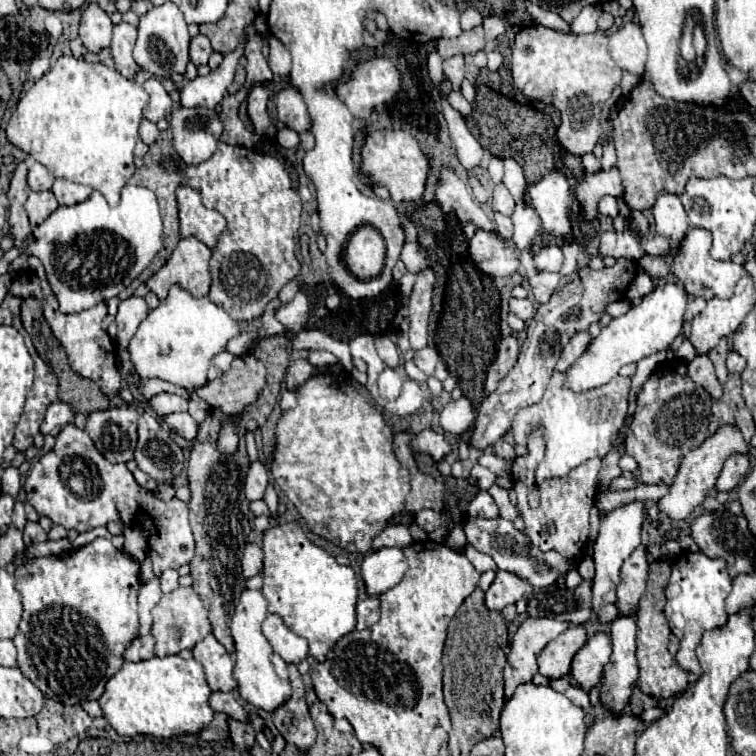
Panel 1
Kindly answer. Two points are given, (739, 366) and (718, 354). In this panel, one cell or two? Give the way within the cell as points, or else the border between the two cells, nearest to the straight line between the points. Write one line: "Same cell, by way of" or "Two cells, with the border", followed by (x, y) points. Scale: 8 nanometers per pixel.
Two cells, with the border (730, 373), (726, 367), (726, 359), (731, 349)

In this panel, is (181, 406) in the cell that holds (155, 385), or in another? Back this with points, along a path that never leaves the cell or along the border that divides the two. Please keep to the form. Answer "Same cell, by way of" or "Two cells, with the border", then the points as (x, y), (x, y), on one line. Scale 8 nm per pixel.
Two cells, with the border (146, 403), (149, 400), (151, 400), (153, 396), (156, 396), (157, 394), (163, 392), (178, 394), (179, 396), (188, 399)

